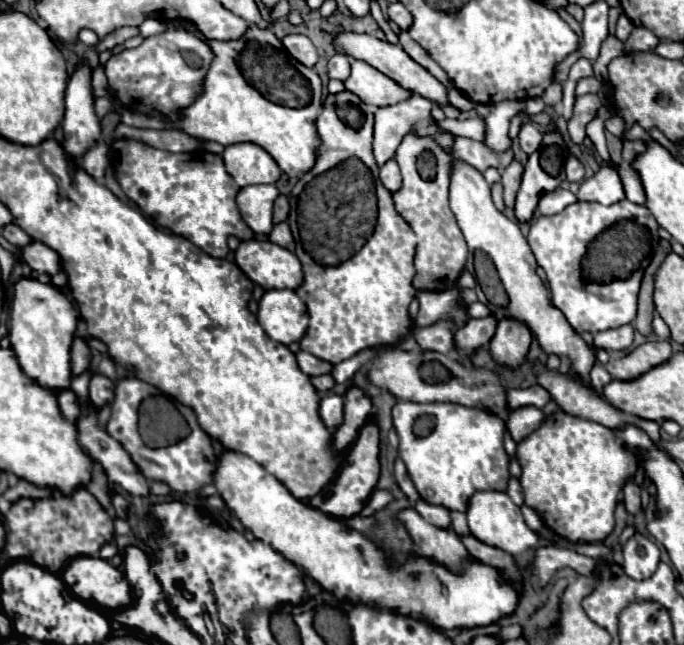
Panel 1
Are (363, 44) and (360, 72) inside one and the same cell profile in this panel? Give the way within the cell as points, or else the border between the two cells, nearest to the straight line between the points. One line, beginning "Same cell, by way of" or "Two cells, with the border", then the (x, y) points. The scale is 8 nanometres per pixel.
Two cells, with the border (350, 59), (362, 60), (370, 64), (379, 72), (394, 80), (394, 83), (399, 84), (401, 88), (412, 92), (412, 94)

